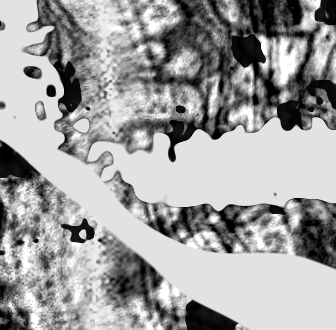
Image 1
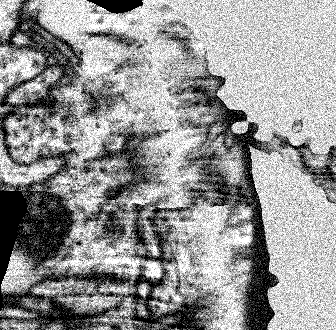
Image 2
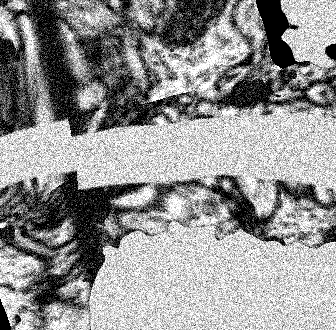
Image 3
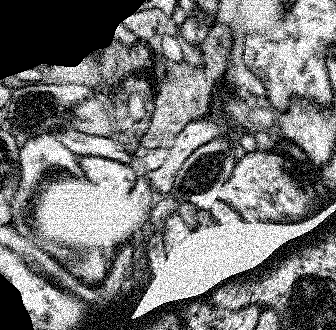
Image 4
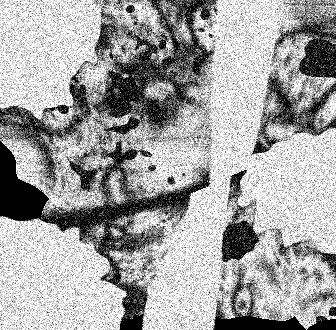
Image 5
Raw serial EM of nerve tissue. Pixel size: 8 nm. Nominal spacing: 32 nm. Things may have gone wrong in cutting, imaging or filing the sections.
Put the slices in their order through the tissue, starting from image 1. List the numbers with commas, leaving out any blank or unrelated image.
1, 4, 3, 5, 2

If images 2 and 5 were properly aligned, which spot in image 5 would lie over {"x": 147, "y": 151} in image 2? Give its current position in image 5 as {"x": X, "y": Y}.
{"x": 143, "y": 99}

